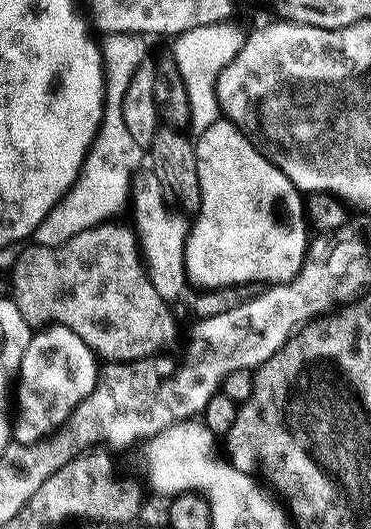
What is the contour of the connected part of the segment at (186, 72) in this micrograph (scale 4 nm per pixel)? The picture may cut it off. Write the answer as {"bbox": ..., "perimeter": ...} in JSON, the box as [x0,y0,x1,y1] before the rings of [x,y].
{"bbox":[171,22,246,134],"perimeter":[[[232,22],[209,24],[191,28],[174,40],[171,55],[177,63],[178,71],[185,82],[189,94],[190,130],[194,134],[205,132],[213,122],[220,120],[221,110],[215,87],[221,71],[236,57],[246,41],[246,34]]]}

